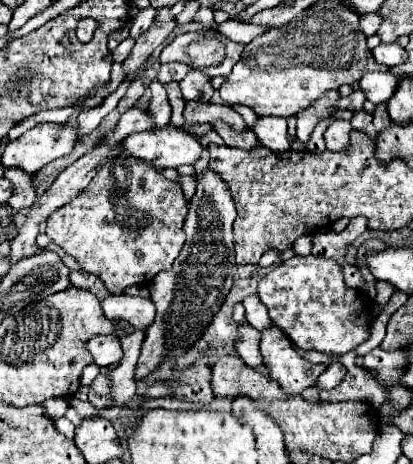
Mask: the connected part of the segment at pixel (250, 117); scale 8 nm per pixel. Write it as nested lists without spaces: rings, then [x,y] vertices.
[[[235,104],[231,105],[231,107],[244,118],[249,127],[252,127],[255,124],[255,121],[259,118],[250,107],[245,105]]]

